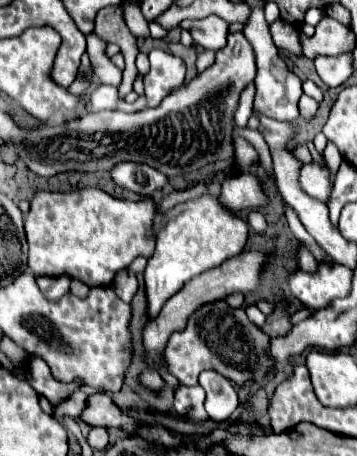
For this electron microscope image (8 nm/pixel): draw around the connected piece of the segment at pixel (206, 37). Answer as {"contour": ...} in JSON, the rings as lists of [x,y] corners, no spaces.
{"contour":[[[208,16],[202,20],[186,19],[180,23],[180,27],[190,30],[194,42],[206,50],[220,50],[226,46],[228,36],[228,22],[220,16]]]}

